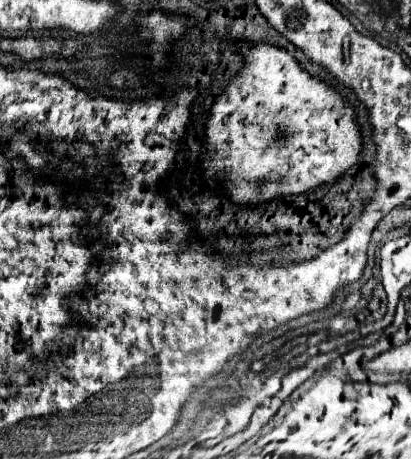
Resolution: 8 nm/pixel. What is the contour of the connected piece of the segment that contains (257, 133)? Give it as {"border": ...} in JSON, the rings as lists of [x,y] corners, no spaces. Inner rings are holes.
{"border":[[[239,44],[241,46],[241,50],[243,50],[243,54],[245,54],[245,68],[241,70],[241,74],[237,74],[235,78],[233,78],[233,82],[225,88],[225,92],[217,98],[217,102],[213,104],[213,108],[211,108],[211,116],[209,116],[209,120],[207,120],[207,130],[205,130],[205,152],[201,154],[201,160],[203,160],[203,168],[207,170],[205,172],[205,178],[207,178],[207,182],[209,184],[213,184],[213,176],[219,176],[219,182],[223,184],[223,188],[227,188],[227,192],[233,196],[233,200],[235,202],[239,202],[239,204],[249,204],[249,202],[265,202],[265,200],[271,200],[271,198],[275,198],[275,196],[279,196],[281,194],[281,188],[285,188],[285,194],[297,194],[297,192],[305,192],[307,188],[315,188],[315,186],[319,186],[319,184],[327,184],[327,182],[333,182],[337,176],[341,176],[347,168],[351,168],[357,160],[359,160],[359,152],[361,152],[361,136],[359,136],[359,126],[355,124],[355,120],[353,120],[353,110],[351,110],[351,106],[343,100],[343,96],[341,94],[337,94],[335,90],[331,90],[325,82],[321,82],[319,78],[313,78],[313,76],[309,76],[307,72],[303,72],[301,68],[299,68],[299,64],[285,52],[285,50],[281,50],[281,48],[275,48],[275,46],[269,46],[269,44],[255,44],[255,46],[249,46],[249,44]]]}

